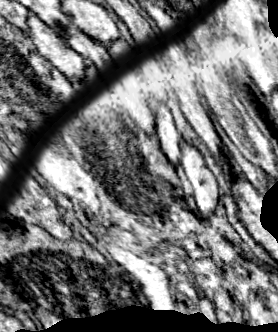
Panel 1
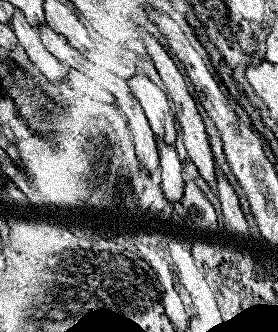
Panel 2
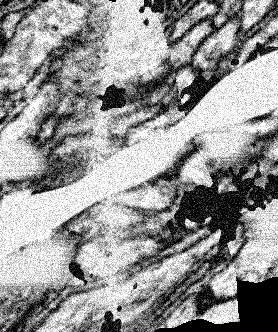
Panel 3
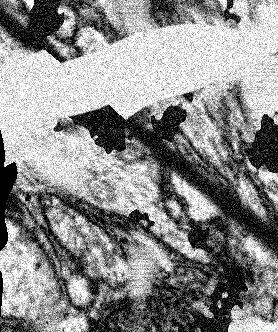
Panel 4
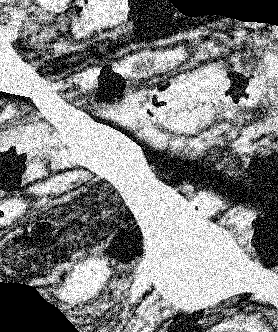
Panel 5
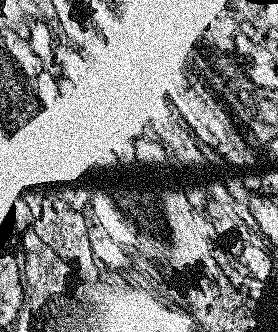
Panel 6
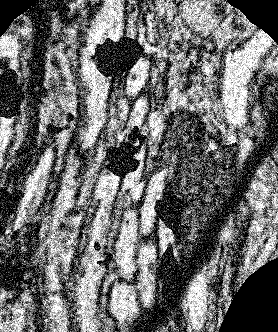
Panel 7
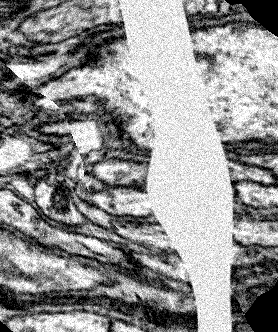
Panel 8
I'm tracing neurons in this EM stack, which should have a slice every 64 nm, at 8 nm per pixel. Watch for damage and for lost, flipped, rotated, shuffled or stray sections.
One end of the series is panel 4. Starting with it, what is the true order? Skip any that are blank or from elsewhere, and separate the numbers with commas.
4, 8, 3, 2, 1, 5, 7, 6

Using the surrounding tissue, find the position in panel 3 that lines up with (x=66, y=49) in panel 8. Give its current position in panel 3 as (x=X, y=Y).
(x=27, y=94)

